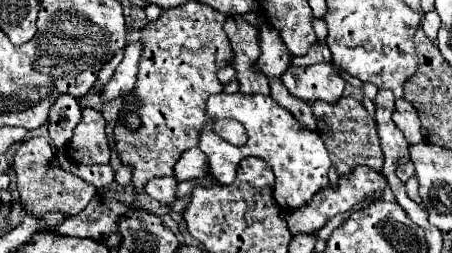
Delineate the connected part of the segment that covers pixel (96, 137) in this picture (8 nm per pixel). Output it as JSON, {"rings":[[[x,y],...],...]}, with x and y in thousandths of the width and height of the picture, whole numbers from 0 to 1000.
{"rings":[[[181,427],[181,474],[150,569],[150,617],[190,652],[232,652],[243,632],[243,585],[230,530],[230,466],[208,427]]]}

